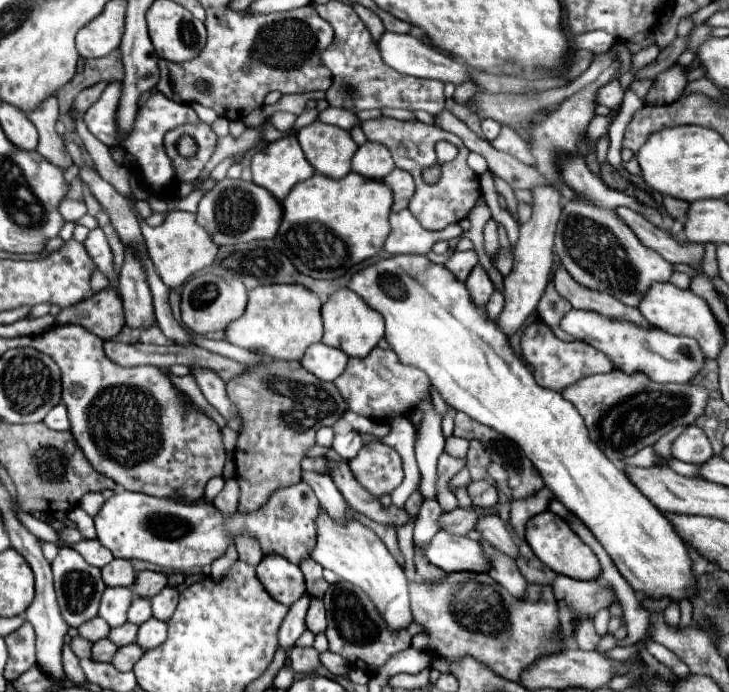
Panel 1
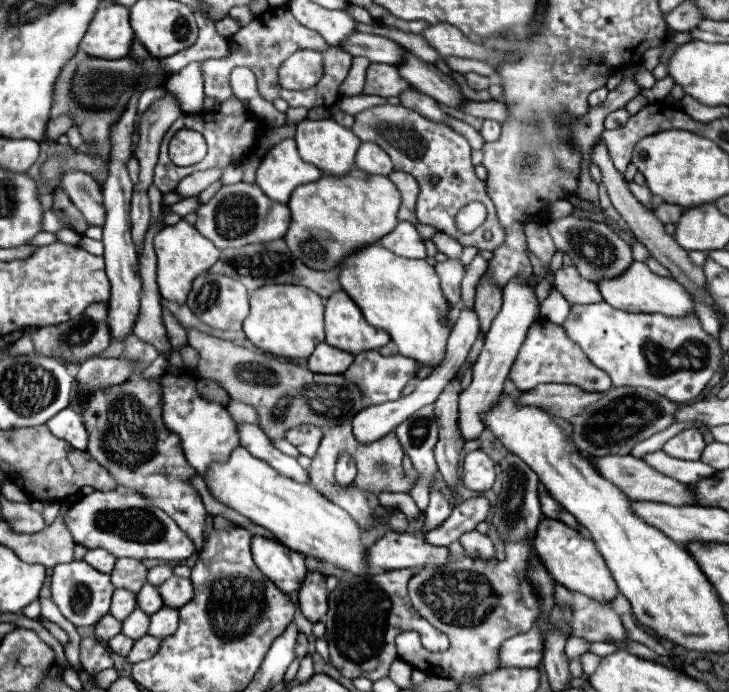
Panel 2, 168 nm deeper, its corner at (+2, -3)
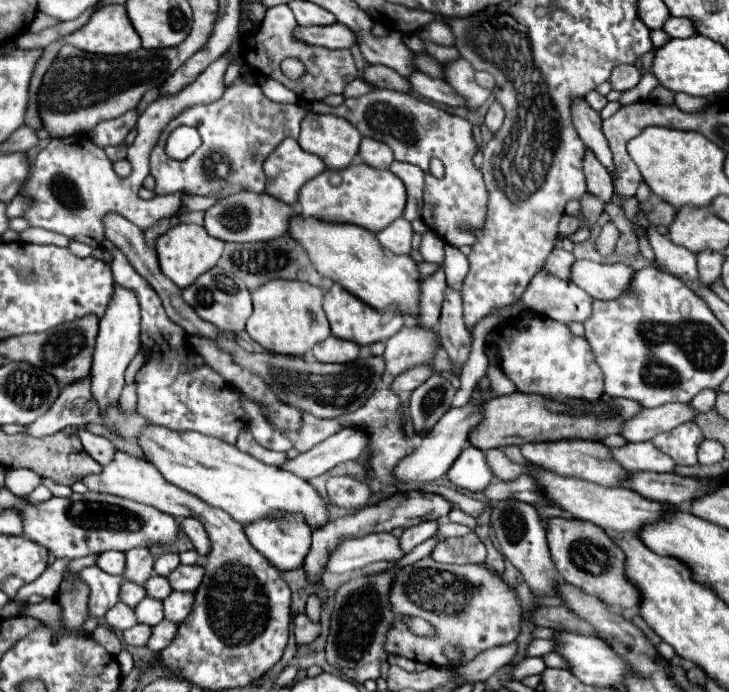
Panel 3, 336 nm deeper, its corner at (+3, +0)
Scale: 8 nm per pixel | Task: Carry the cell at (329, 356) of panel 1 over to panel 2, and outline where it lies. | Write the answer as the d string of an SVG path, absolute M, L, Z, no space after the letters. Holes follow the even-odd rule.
M321 342L315 352L307 358L307 368L317 374L343 374L353 362L353 354L345 354L325 342Z

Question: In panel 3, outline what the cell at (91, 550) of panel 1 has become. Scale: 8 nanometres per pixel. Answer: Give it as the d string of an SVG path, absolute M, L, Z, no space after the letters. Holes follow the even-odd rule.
M106 551L98 555L96 563L102 571L112 573L112 575L124 575L126 569L126 555L122 551Z

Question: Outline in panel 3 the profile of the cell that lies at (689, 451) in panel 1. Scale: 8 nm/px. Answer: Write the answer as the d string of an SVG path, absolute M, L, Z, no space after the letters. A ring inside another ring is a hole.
M694 421L678 425L672 431L658 433L652 437L652 443L658 451L670 455L676 465L696 465L696 451L704 441L700 427Z

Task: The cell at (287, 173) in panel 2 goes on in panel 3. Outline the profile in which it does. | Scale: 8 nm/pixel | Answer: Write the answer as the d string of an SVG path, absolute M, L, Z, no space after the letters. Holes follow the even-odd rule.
M284 139L264 161L266 193L298 207L298 191L306 181L326 169L320 157L306 153L298 141Z

